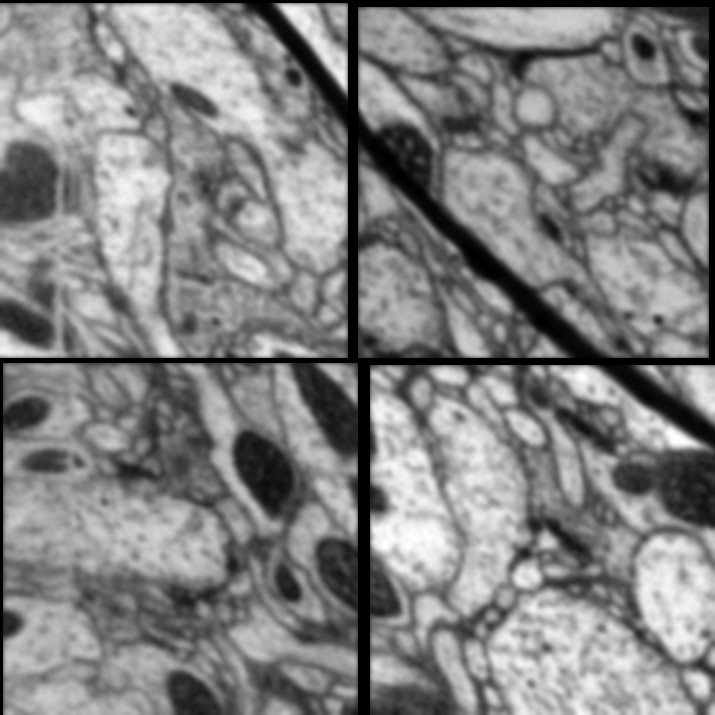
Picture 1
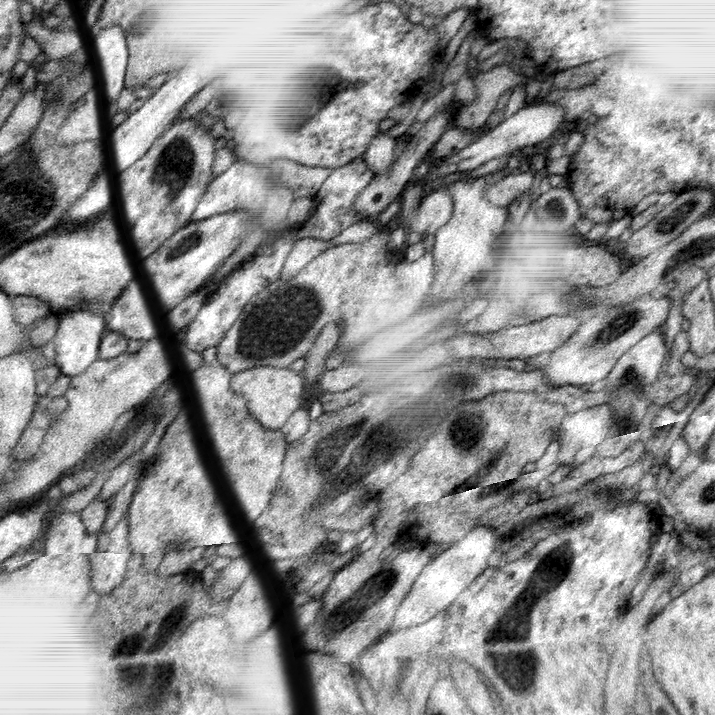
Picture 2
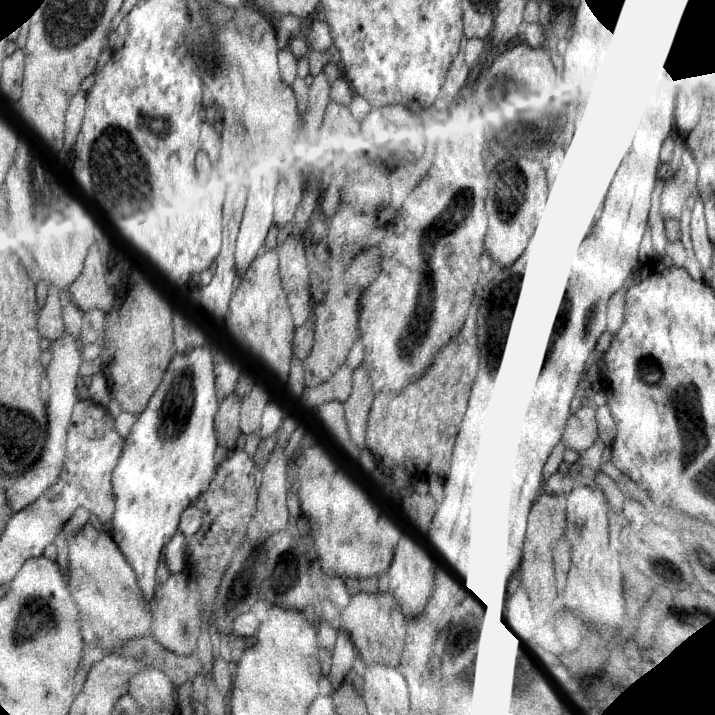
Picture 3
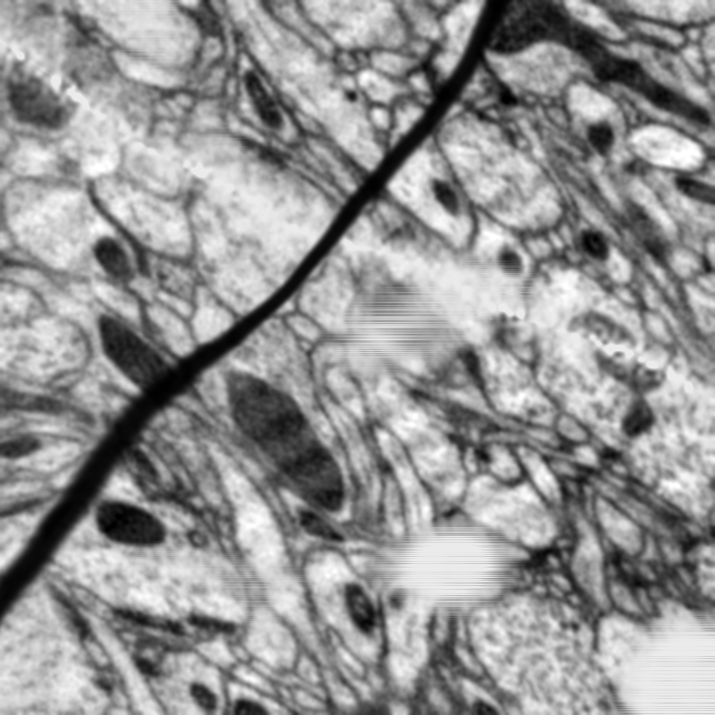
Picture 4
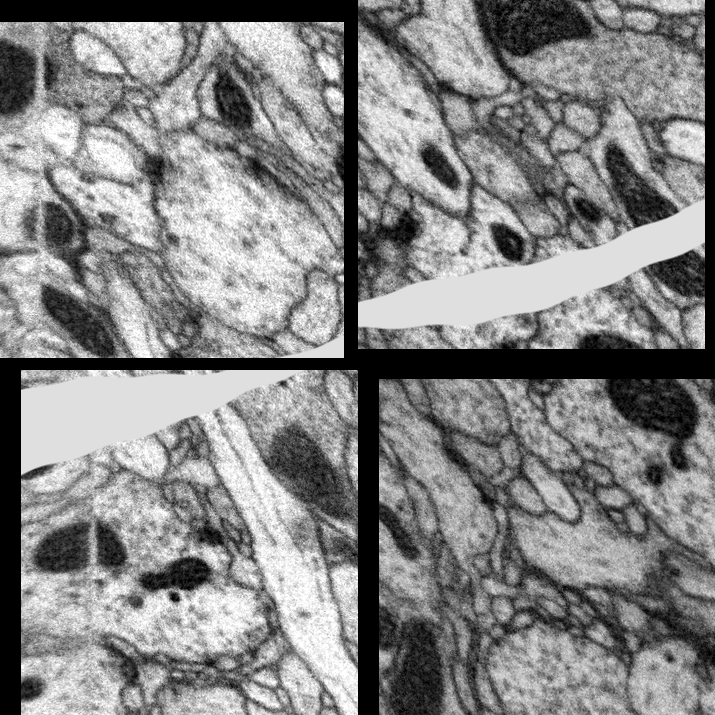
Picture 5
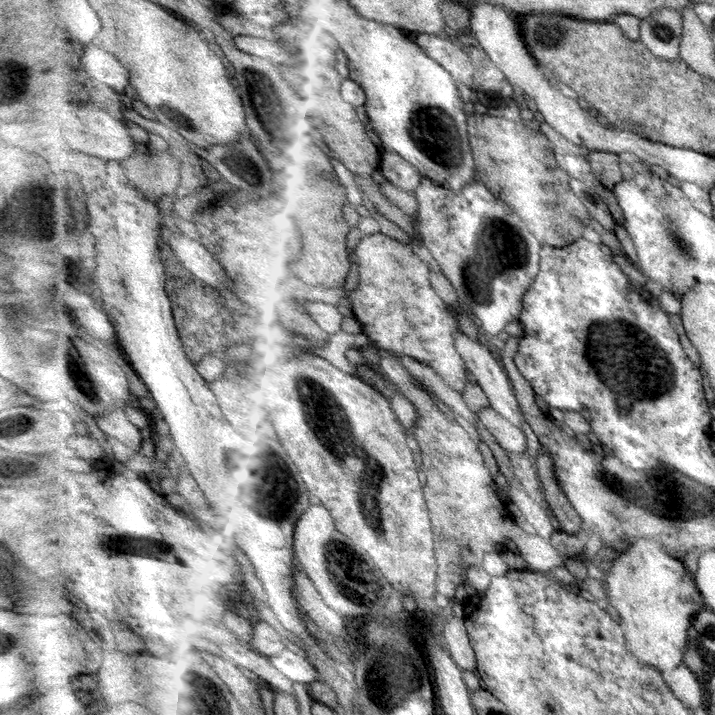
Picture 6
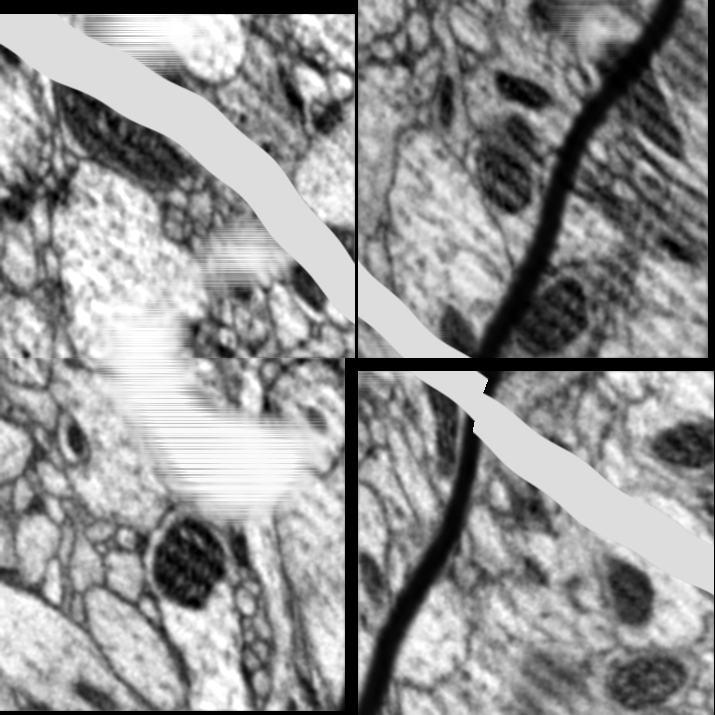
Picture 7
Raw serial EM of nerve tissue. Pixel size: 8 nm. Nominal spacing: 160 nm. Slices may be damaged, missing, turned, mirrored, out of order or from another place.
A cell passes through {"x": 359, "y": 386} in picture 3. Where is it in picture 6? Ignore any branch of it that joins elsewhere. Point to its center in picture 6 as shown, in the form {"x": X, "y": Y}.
{"x": 296, "y": 319}

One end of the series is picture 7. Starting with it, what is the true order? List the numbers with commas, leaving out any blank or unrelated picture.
7, 1, 6, 3, 5, 4, 2

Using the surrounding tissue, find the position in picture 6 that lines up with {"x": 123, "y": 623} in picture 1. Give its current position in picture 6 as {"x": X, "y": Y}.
{"x": 114, "y": 634}

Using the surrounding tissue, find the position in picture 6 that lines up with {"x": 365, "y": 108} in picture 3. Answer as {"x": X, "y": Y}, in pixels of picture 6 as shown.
{"x": 502, "y": 566}

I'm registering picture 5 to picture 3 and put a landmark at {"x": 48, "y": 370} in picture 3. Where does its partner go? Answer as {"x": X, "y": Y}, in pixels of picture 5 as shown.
{"x": 551, "y": 87}

